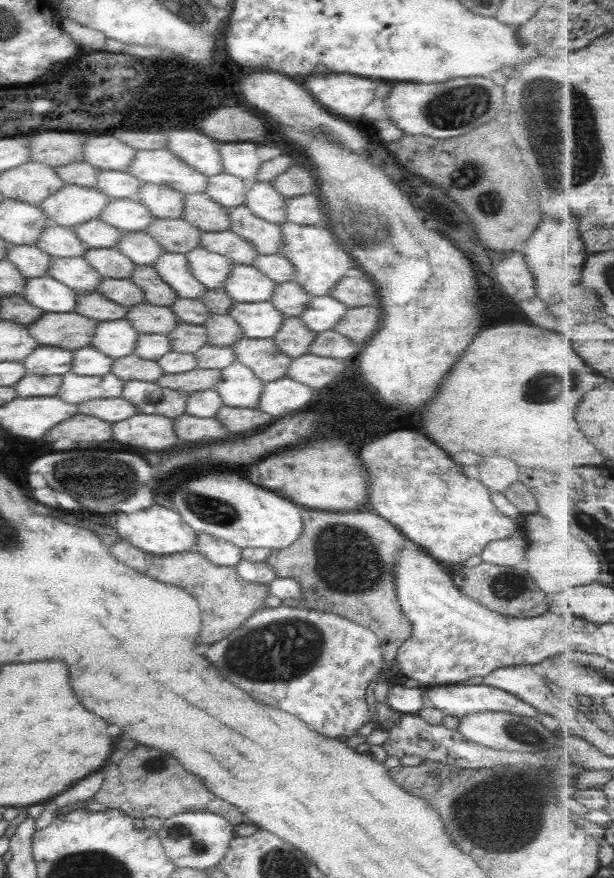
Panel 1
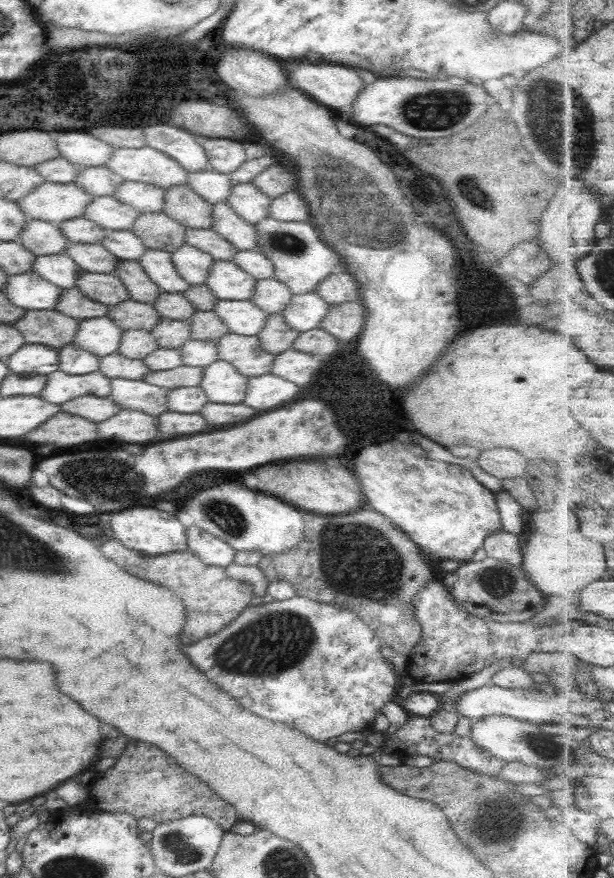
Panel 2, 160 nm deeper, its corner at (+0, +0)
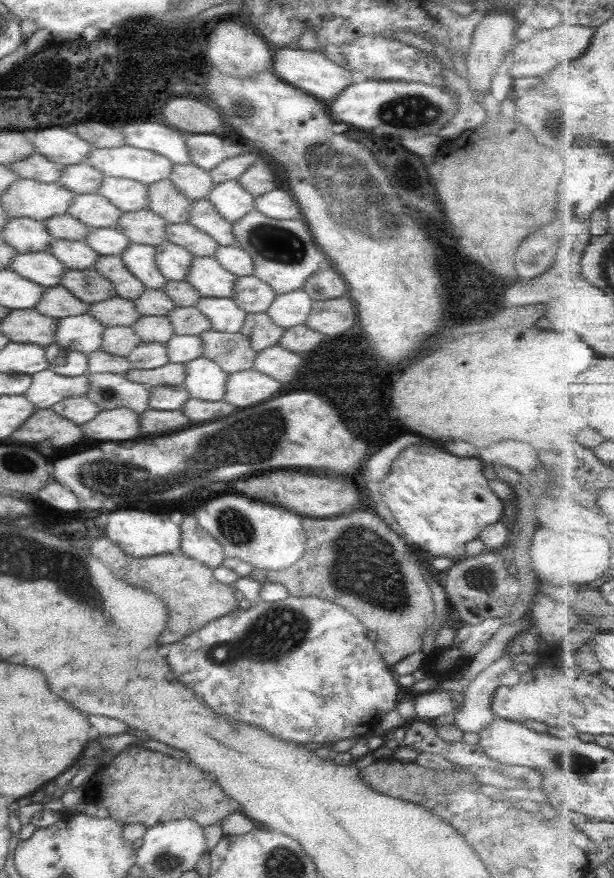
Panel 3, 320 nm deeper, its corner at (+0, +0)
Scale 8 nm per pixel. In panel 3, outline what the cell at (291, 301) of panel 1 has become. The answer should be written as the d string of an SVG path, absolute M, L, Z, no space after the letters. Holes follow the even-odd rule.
M253 275L236 277L231 299L243 312L255 314L264 312L276 296L267 284L257 280Z

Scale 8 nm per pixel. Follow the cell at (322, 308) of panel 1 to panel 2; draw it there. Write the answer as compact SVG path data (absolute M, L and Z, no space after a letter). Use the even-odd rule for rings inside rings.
M305 292L291 296L291 300L283 307L280 315L291 330L300 333L317 327L327 307L327 303L315 292Z

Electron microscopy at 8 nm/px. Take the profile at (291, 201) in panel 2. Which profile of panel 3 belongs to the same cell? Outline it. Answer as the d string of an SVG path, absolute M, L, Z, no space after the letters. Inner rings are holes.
M275 188L259 196L254 196L252 209L273 220L303 221L297 203L285 188Z

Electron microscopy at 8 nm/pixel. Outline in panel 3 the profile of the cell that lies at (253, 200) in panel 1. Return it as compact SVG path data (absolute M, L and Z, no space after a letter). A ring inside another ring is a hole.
M225 180L214 184L205 195L205 199L215 209L217 215L229 224L247 216L254 201L254 197L245 192L236 180Z

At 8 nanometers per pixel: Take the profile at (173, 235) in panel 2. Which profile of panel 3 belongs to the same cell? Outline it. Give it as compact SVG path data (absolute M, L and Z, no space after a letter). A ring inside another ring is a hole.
M145 208L121 213L112 228L123 234L129 243L157 247L161 242L167 242L165 226L161 217Z

